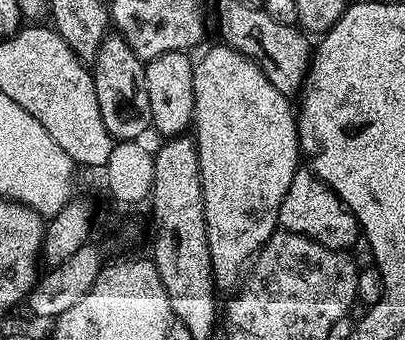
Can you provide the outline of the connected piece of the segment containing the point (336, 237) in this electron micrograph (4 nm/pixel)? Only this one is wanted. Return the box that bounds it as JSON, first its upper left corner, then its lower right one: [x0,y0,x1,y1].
[279,170,362,250]

